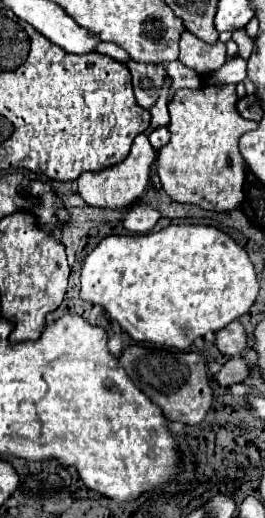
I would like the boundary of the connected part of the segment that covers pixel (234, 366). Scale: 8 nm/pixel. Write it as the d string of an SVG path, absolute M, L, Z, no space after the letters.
M233 357L233 359L229 359L229 361L223 365L223 369L215 375L215 381L217 381L217 385L221 385L221 387L229 387L229 385L233 385L233 383L243 383L247 375L249 375L247 363L245 363L241 357Z

